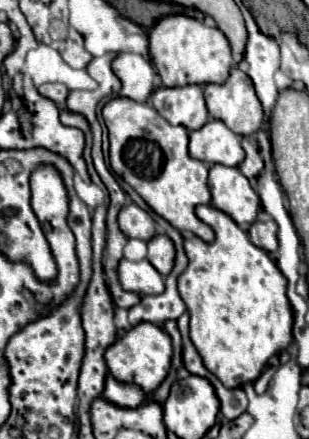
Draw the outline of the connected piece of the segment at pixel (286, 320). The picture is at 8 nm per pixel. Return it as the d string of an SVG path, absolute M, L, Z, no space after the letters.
M209 204L197 206L195 214L199 220L213 228L215 240L209 244L195 236L185 240L189 266L179 276L179 294L187 304L187 312L191 316L191 340L197 352L201 352L205 368L209 368L209 372L213 372L227 388L239 388L241 384L259 378L267 360L293 342L293 312L287 300L287 280L277 264L269 258L269 254L253 246L247 232L243 232L231 216Z

